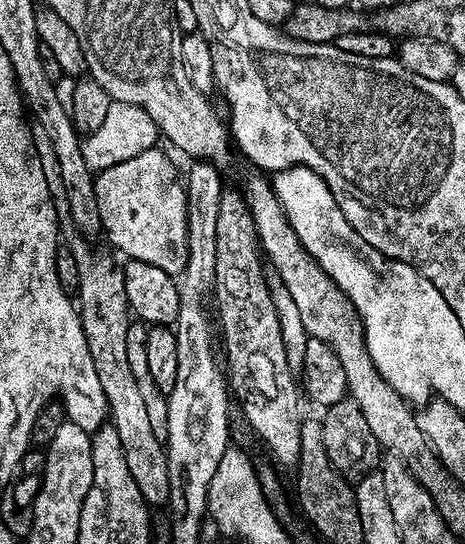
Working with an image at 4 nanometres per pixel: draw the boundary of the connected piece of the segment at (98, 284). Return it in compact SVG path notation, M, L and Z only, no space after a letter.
M81 240L72 242L71 249L81 275L79 315L83 334L87 338L87 350L91 350L91 362L95 362L96 385L109 403L108 419L113 420L117 440L121 443L119 454L127 462L129 476L135 478L135 486L139 486L139 494L145 503L150 506L164 505L169 499L169 467L165 445L155 438L151 430L143 393L139 391L135 374L131 374L131 365L127 362L127 330L131 313L124 267L116 264L105 252L92 252Z

